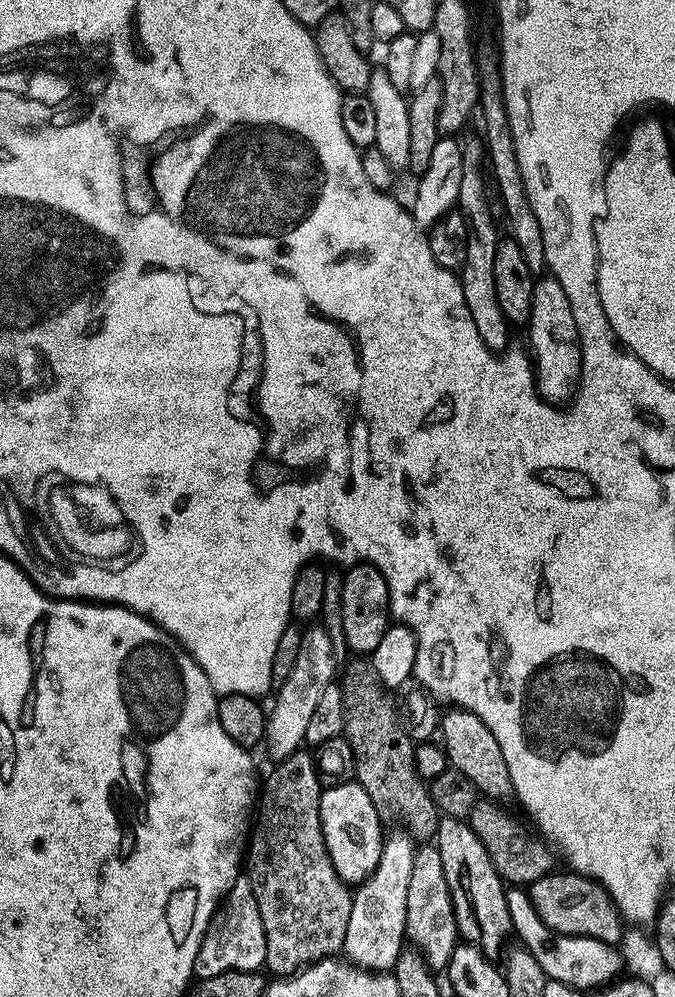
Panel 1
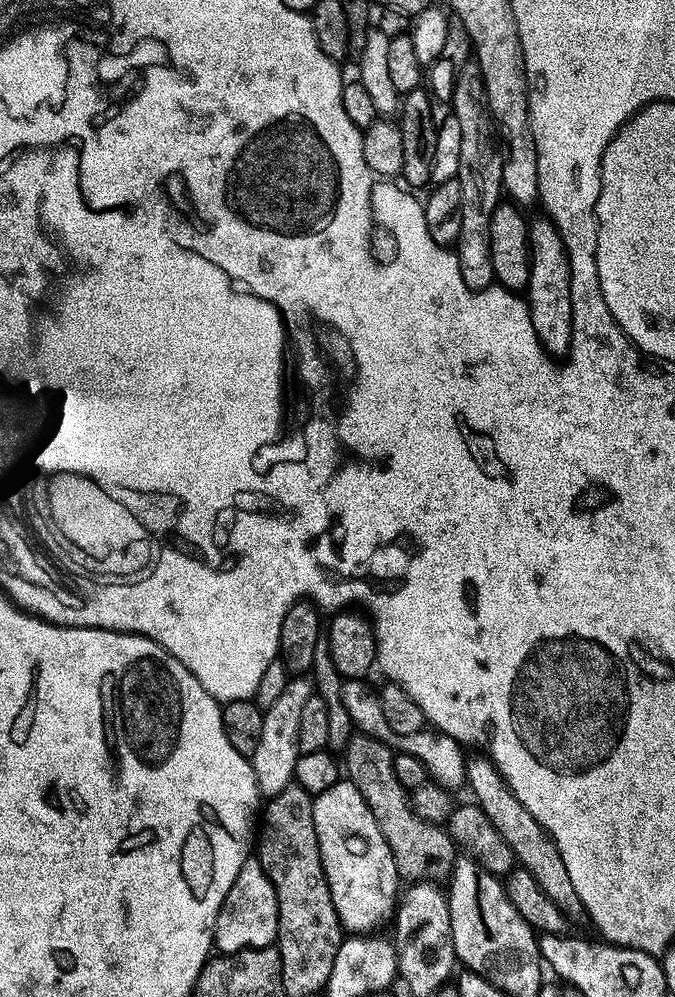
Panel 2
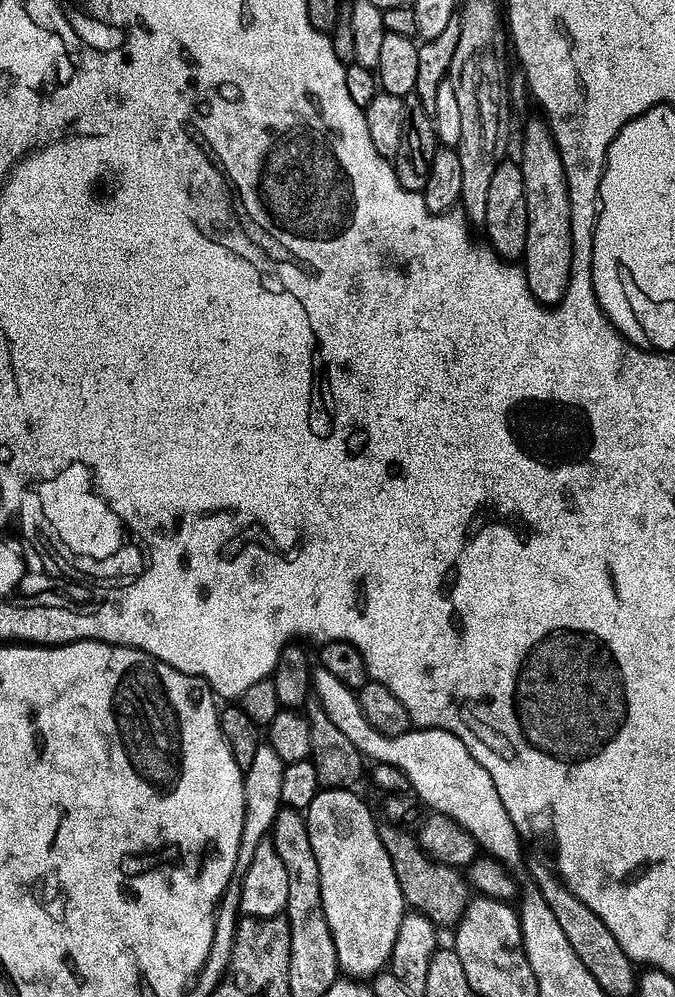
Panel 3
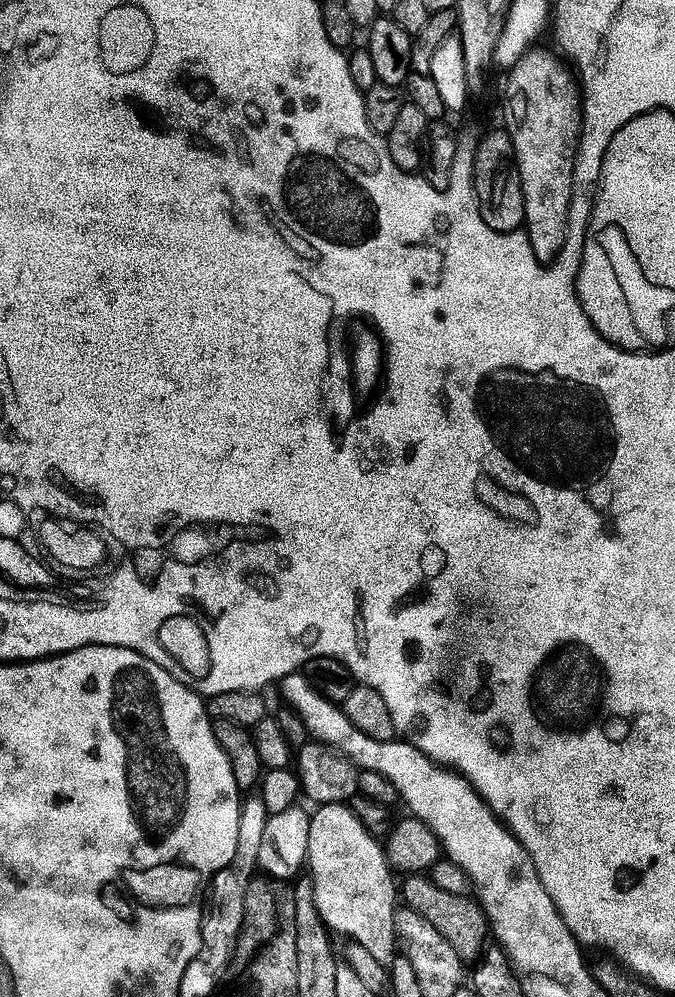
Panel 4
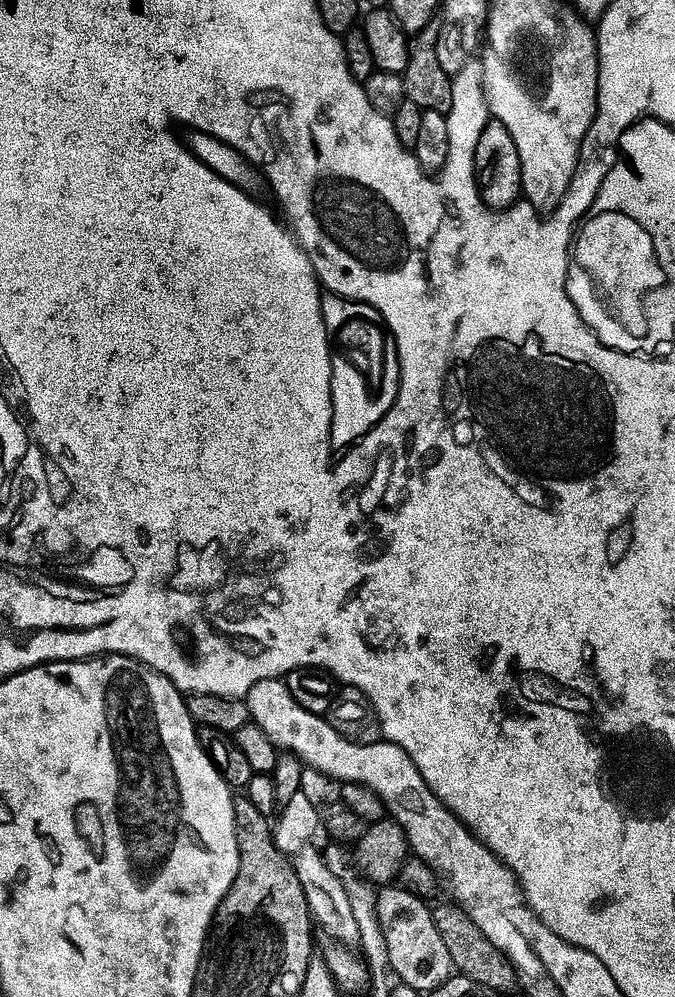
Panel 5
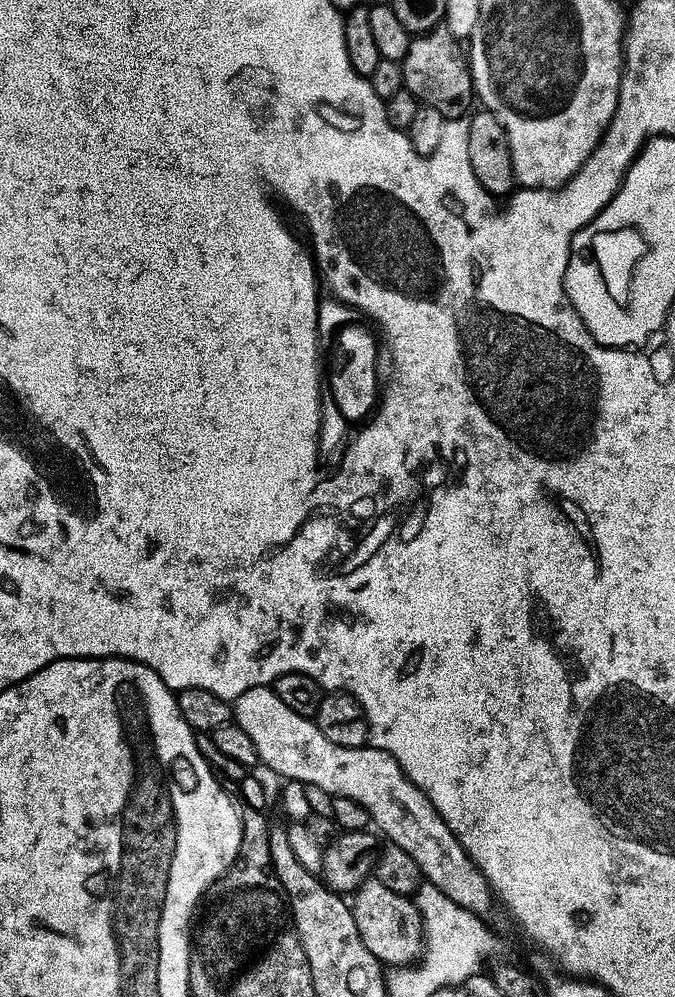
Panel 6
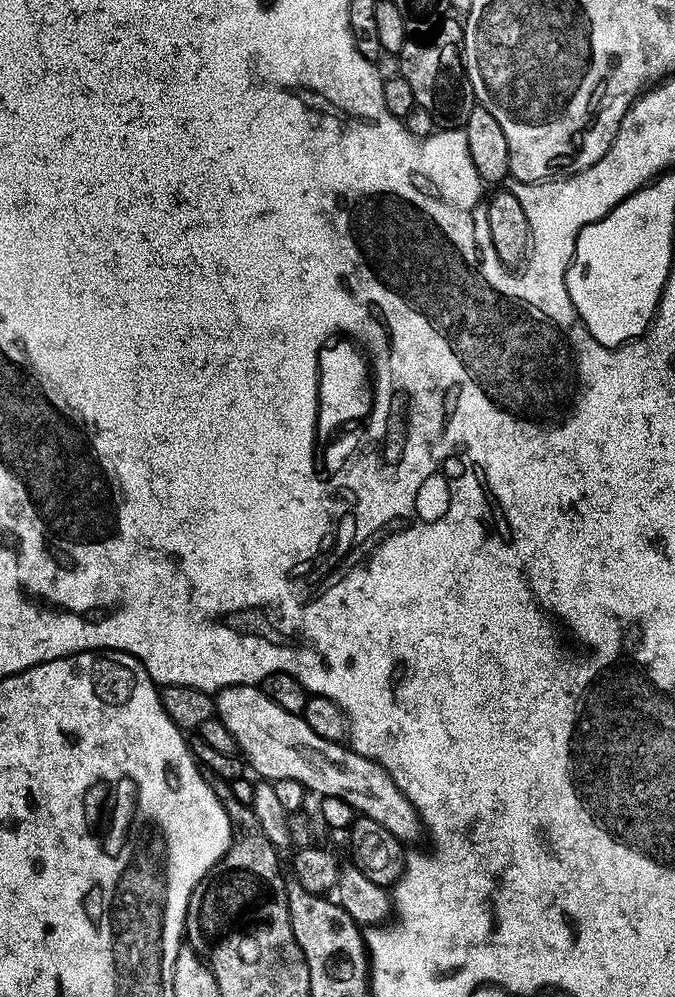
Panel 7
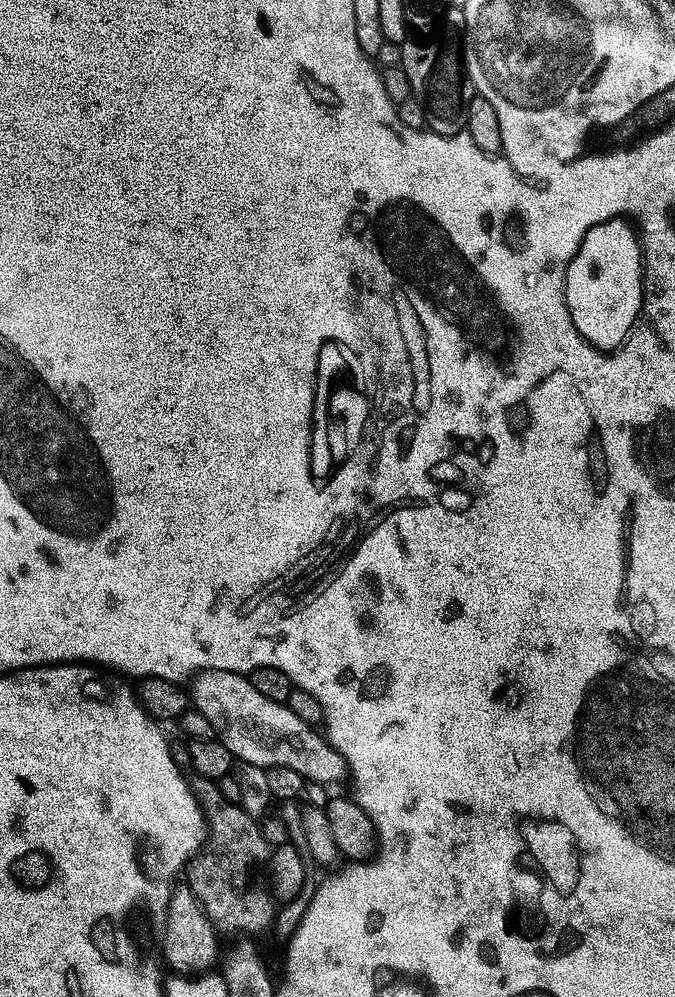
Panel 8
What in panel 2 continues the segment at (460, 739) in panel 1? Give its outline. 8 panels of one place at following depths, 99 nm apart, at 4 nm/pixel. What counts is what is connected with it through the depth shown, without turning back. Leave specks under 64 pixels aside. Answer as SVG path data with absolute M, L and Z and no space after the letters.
M472 757L467 761L467 785L472 790L473 799L483 812L491 820L491 824L498 834L506 839L506 844L515 852L517 863L521 869L527 870L534 880L542 888L544 894L554 901L568 919L574 921L583 919L587 912L582 906L582 900L571 881L570 872L566 862L562 861L561 852L557 850L555 841L538 823L537 819L530 814L526 806L518 801L516 795L510 790L503 775L497 770L496 764L489 757Z

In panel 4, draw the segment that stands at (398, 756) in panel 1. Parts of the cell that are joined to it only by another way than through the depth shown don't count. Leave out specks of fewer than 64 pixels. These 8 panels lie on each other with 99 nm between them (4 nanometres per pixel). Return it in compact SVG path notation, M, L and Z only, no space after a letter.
M412 874L405 880L408 881L402 884L402 900L406 907L430 922L430 926L434 926L434 930L438 930L438 934L442 934L442 938L446 938L446 942L454 946L454 950L458 950L463 960L479 961L490 944L490 925L479 903L471 895L459 896L442 890L424 874Z

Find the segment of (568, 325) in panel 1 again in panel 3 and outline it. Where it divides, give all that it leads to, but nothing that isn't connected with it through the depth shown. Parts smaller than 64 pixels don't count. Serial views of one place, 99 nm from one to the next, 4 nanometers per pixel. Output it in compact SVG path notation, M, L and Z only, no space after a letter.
M536 120L524 132L524 160L519 161L526 182L526 202L530 214L530 230L526 238L526 254L522 261L528 285L534 298L545 306L564 303L572 281L574 238L572 237L571 194L559 147L547 123Z

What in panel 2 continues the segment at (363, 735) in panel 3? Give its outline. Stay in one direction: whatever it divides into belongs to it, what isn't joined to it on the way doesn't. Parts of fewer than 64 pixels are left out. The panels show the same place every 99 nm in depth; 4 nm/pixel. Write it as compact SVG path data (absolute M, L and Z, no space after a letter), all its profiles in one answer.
M344 680L342 700L346 710L349 711L353 725L365 736L373 736L374 739L381 740L383 744L389 746L394 745L397 753L418 758L418 762L422 762L422 766L426 766L429 777L441 787L449 790L464 788L467 781L467 763L466 755L464 756L463 750L460 749L461 741L457 737L437 734L432 730L425 730L417 736L396 737L394 730L390 730L390 726L382 714L382 702L377 689L375 687L372 689L370 685L371 683L363 680Z

